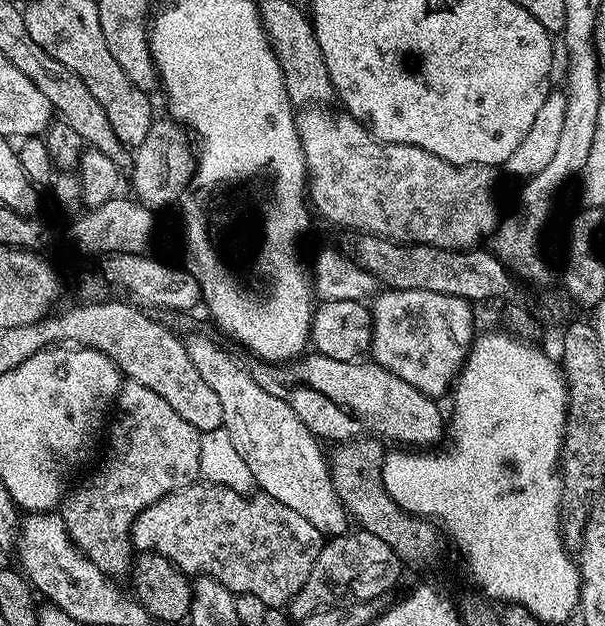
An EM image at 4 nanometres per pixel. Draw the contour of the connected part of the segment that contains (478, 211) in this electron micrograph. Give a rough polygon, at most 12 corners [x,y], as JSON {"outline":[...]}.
{"outline":[[296,114],[307,195],[390,241],[476,250],[494,170]]}

